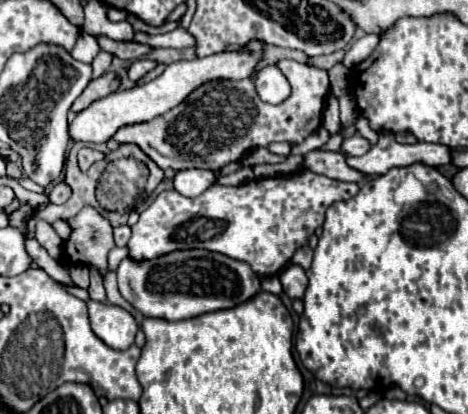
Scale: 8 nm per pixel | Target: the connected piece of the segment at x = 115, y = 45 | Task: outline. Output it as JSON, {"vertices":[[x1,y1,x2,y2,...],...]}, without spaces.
{"vertices":[[97,36,97,42,99,42,99,48,103,52,109,52,121,60,139,60,139,58,145,58,147,54,151,54,151,46,143,46,143,44,137,44,137,42,117,42,117,40,111,40,111,38,105,38,105,36]]}

